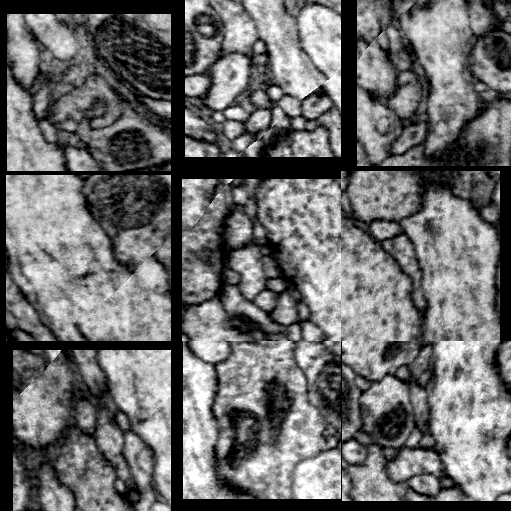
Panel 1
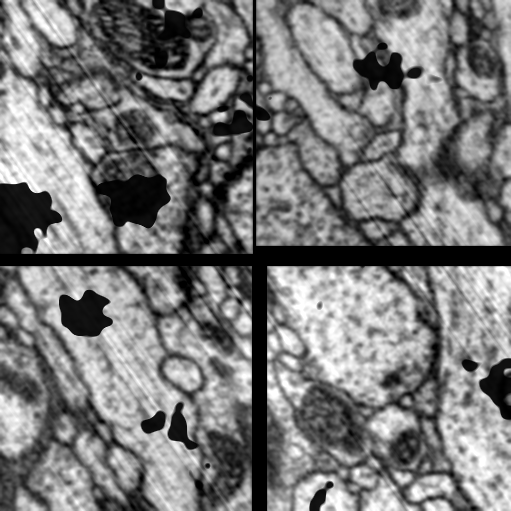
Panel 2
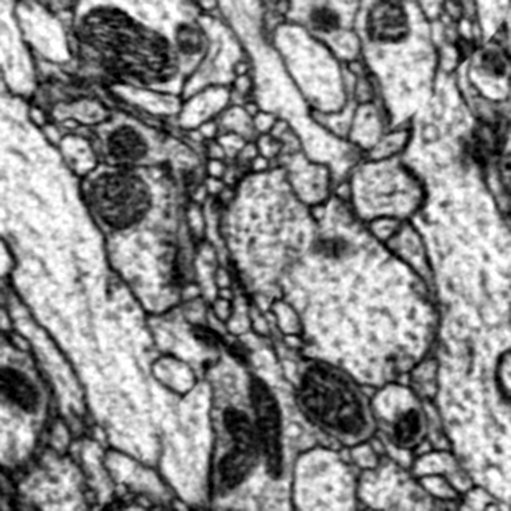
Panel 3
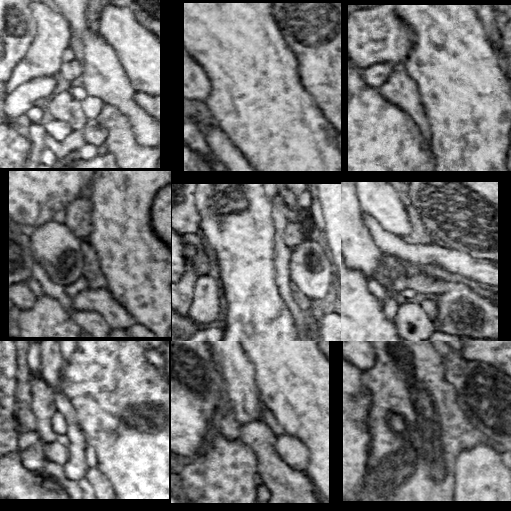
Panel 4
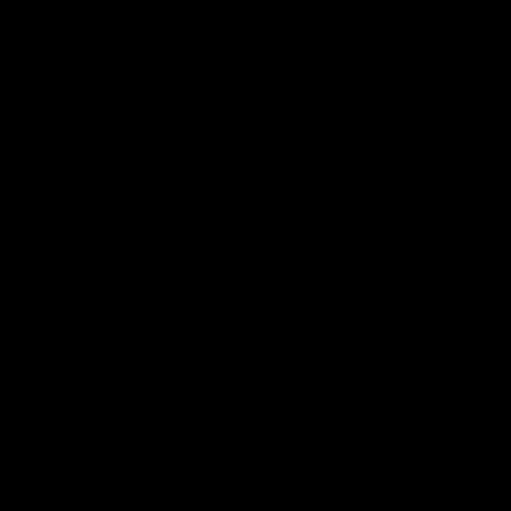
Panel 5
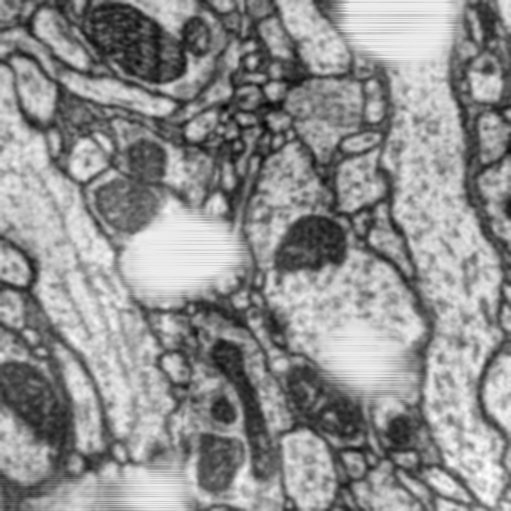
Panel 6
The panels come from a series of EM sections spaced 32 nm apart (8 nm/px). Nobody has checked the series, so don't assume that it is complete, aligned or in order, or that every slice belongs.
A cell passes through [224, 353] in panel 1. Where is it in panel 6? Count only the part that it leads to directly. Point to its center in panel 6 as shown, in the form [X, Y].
[176, 364]

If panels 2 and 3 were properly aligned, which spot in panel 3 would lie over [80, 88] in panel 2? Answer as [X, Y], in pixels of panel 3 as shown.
[72, 102]

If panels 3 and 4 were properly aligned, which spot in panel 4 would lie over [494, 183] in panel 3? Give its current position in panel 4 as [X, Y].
[490, 29]

